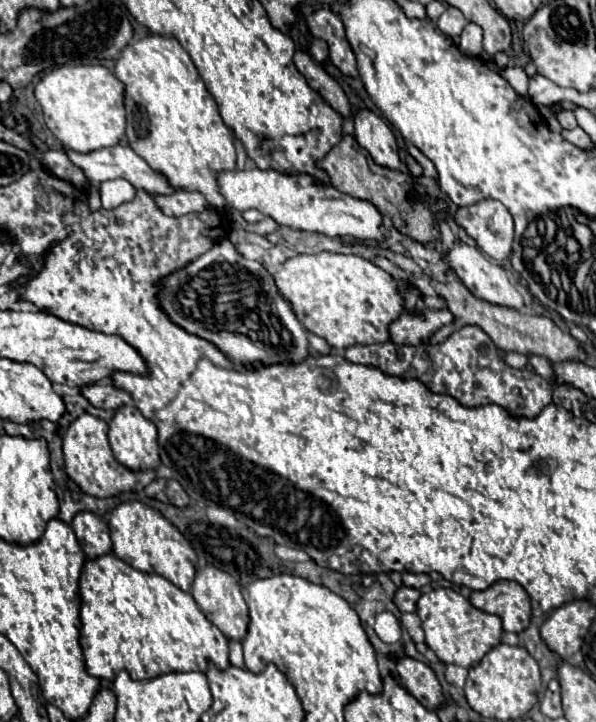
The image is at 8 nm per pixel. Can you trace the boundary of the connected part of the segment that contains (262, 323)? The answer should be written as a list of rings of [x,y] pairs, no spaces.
[[[229,239],[215,243],[215,247],[205,255],[201,255],[197,261],[165,277],[161,281],[159,301],[173,323],[217,345],[233,363],[239,363],[239,365],[251,365],[251,363],[269,365],[269,363],[281,363],[281,361],[299,363],[309,355],[309,343],[305,335],[307,331],[295,317],[291,303],[287,303],[287,299],[279,295],[275,287],[275,279],[259,261],[245,259]]]

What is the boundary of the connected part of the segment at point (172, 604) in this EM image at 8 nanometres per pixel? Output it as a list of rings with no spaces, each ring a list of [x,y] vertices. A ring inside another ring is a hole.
[[[113,553],[91,559],[85,563],[81,575],[81,647],[87,663],[87,673],[97,679],[113,681],[119,671],[127,671],[131,679],[155,679],[165,673],[207,671],[209,663],[215,663],[223,671],[229,667],[229,649],[225,635],[201,613],[195,599],[175,587],[161,575],[149,575],[123,563]]]

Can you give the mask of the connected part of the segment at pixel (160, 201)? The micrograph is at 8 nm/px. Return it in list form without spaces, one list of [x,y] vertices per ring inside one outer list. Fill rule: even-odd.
[[[177,191],[173,195],[155,195],[153,199],[165,215],[173,217],[187,213],[201,213],[207,209],[207,201],[199,191]]]

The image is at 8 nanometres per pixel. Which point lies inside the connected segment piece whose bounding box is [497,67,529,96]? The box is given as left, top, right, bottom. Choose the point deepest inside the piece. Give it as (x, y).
(518, 79)

